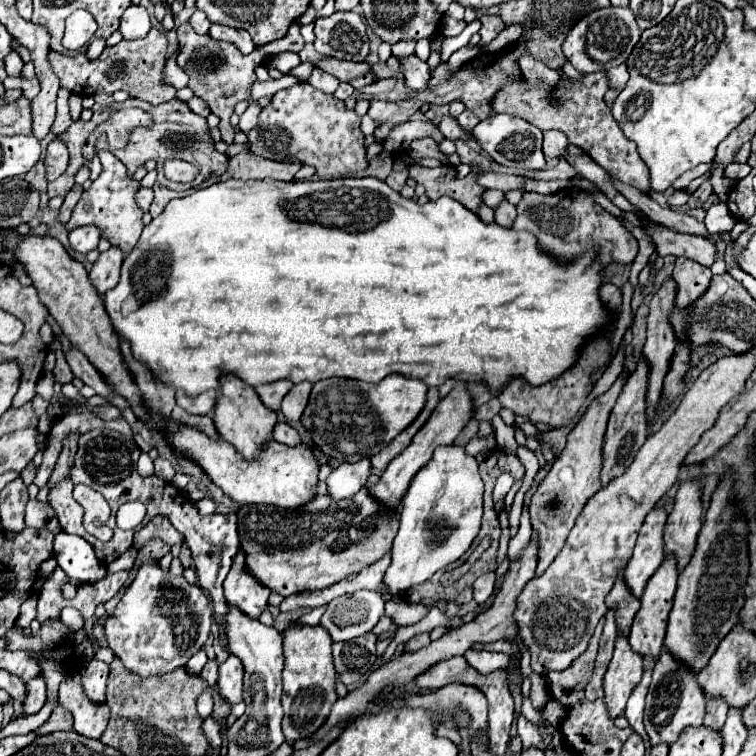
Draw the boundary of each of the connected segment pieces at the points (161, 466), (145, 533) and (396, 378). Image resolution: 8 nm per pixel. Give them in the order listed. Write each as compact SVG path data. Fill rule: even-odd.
M158 457L158 459L154 461L154 469L156 469L156 475L162 477L164 481L172 481L172 477L176 475L172 463L170 463L168 459L164 459L164 457Z
M156 515L146 527L142 527L140 531L136 531L136 535L134 535L134 547L142 549L154 537L160 537L168 545L176 545L176 543L184 541L182 533L178 533L174 529L174 525L170 523L170 519L162 517L162 515Z
M398 373L388 375L380 383L364 383L356 379L324 379L314 383L310 401L302 413L302 425L312 433L312 441L338 461L348 459L352 451L360 457L380 453L400 431L404 431L422 411L428 387L418 379L406 379ZM344 393L360 393L362 397L344 397Z

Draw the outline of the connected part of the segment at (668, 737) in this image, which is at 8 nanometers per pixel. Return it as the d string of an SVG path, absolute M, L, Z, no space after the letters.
M662 649L662 653L656 659L652 683L646 695L644 725L646 725L646 733L650 735L650 743L652 745L662 741L674 743L684 727L702 725L704 713L706 713L706 693L702 693L696 681L696 673L690 673L690 669L678 665L678 661L674 661L674 657L670 657L666 649Z

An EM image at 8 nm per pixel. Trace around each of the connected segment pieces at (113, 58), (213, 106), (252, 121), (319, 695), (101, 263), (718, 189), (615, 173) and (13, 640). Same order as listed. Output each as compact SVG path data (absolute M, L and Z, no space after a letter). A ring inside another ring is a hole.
M156 25L150 29L150 33L142 39L122 39L120 43L106 47L102 55L94 61L90 61L86 55L62 55L56 51L48 53L48 61L52 65L52 71L58 75L60 85L70 89L76 95L96 95L96 93L108 93L122 89L130 97L148 101L148 103L164 103L174 99L176 89L164 81L164 65L168 59L168 39L166 33Z
M296 22L291 24L284 39L278 39L274 43L266 43L262 47L256 47L248 55L238 51L236 45L230 43L230 41L216 41L210 35L198 35L192 27L182 25L182 27L178 27L178 47L180 47L178 67L182 67L188 73L188 77L190 77L188 87L208 103L208 107L214 115L220 117L222 141L232 143L234 127L230 125L230 117L234 115L236 103L250 99L250 89L252 89L252 83L256 81L254 69L258 65L262 65L266 61L266 57L272 57L272 55L282 53L282 51L298 53L302 51L304 45L304 39L300 34L300 26ZM228 91L232 91L232 95L226 95Z
M250 103L248 109L240 115L240 129L242 129L244 133L250 133L250 131L256 127L256 123L258 123L258 115L260 115L258 103Z
M292 621L282 635L284 635L282 731L288 739L288 743L294 743L298 739L308 739L326 721L330 707L338 699L336 689L334 689L336 671L332 665L330 633L326 633L326 629L322 629L322 625L300 625L298 621Z
M114 245L100 253L98 261L90 269L90 281L98 289L100 295L104 295L108 289L112 289L120 279L120 265L124 261L124 253L120 249L114 249Z
M721 168L716 169L716 171L713 171L711 185L712 185L713 191L718 196L718 201L727 203L729 189L723 183L723 173L724 173L724 170Z
M590 73L584 75L584 79L580 83L564 83L560 81L556 89L530 89L526 85L526 81L514 81L512 85L506 85L506 89L498 91L498 95L492 101L492 109L496 113L508 113L508 115L516 115L522 117L526 121L530 121L532 125L536 125L542 131L548 129L558 129L562 133L566 133L568 141L580 149L584 149L602 169L606 169L614 181L622 181L626 185L634 185L636 189L640 189L642 193L650 195L650 175L648 175L648 167L644 165L644 161L640 159L634 141L630 141L618 121L612 117L610 109L604 103L604 93L608 91L608 81L604 73ZM550 95L558 95L562 109L554 109L548 101Z
M52 619L52 621L42 623L42 627L36 635L25 636L20 627L14 626L4 637L8 639L8 649L10 651L16 651L16 649L44 651L44 649L52 649L52 647L60 645L72 633L74 631L62 619Z

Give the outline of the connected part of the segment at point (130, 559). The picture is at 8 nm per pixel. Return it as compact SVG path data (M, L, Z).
M130 547L124 555L120 555L116 561L112 561L112 563L108 563L108 573L116 573L116 571L130 571L132 569L132 565L134 565L134 561L136 561L136 555L138 555L138 551L134 549L134 547Z

